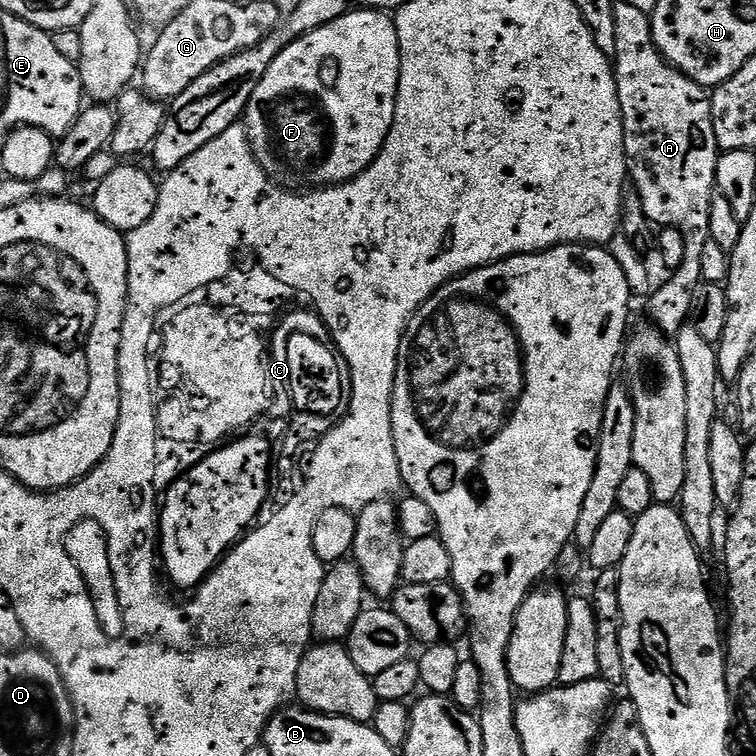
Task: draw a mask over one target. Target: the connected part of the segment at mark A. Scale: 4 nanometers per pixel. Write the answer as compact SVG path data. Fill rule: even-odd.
M627 2L617 3L614 27L614 71L624 131L624 161L628 163L631 187L632 184L636 187L636 196L640 199L640 208L644 211L645 218L660 228L678 230L686 242L686 258L682 258L682 266L675 269L669 275L672 277L661 288L659 285L646 300L648 316L652 319L649 321L661 332L675 334L689 323L696 290L702 283L702 250L708 241L710 202L716 192L716 163L721 154L714 138L712 102L701 84L694 83L689 76L679 72L657 50L649 13L638 10L638 6L630 6Z

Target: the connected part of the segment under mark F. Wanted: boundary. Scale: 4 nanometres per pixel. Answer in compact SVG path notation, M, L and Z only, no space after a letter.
M357 10L347 12L342 18L330 22L313 32L307 32L302 38L298 38L262 74L258 86L254 86L254 94L250 98L247 108L244 110L242 123L248 132L248 141L252 147L252 153L256 155L256 161L262 166L262 170L268 175L269 181L280 186L296 186L292 184L308 184L309 189L319 190L334 184L345 184L347 180L352 180L358 174L365 172L378 158L382 146L392 129L392 123L396 117L396 95L400 85L400 69L402 67L402 57L400 54L400 43L398 42L398 30L395 19L384 10Z

